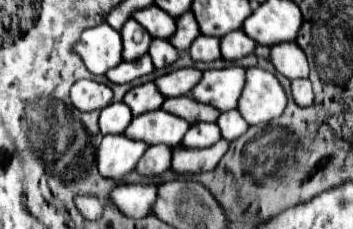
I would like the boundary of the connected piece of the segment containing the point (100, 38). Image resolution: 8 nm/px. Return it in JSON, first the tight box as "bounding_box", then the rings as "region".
{"bounding_box":[76,23,122,75],"region":[[[100,23],[82,33],[76,43],[76,53],[82,57],[86,69],[94,75],[104,75],[122,61],[122,39],[108,23]]]}

